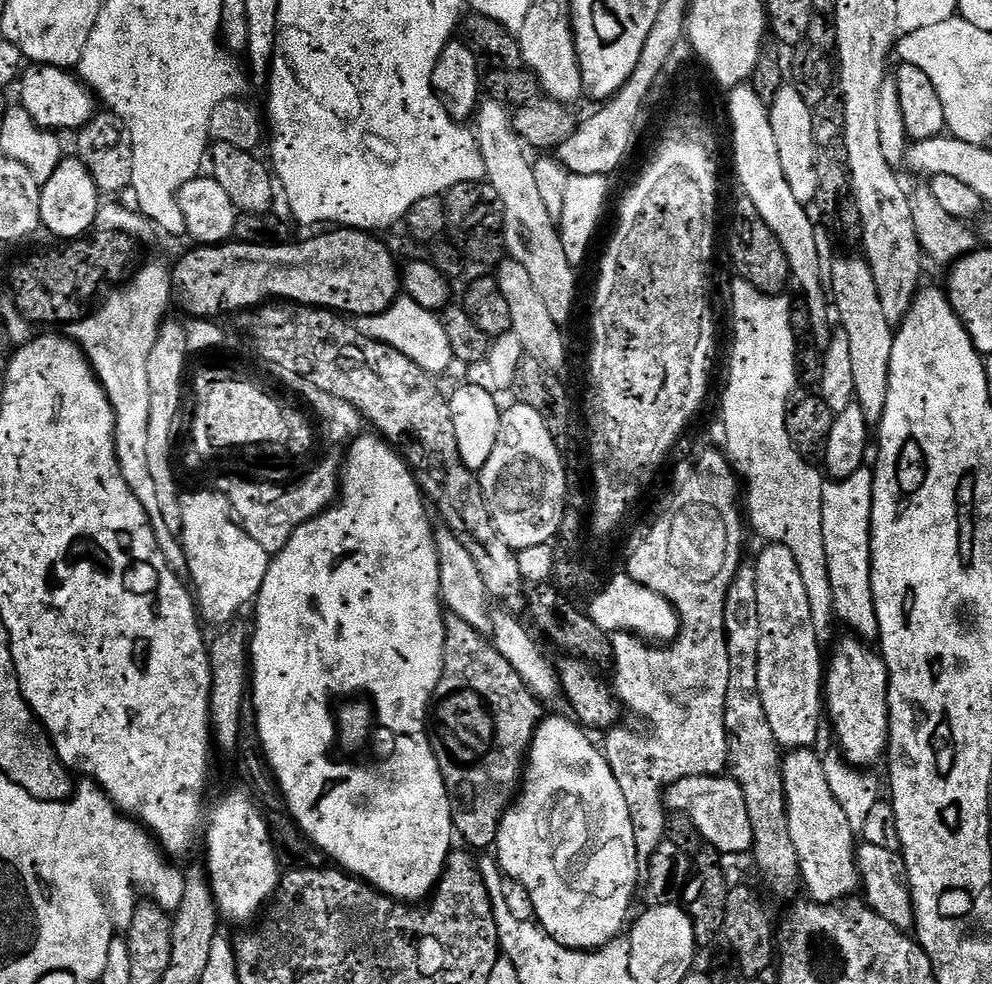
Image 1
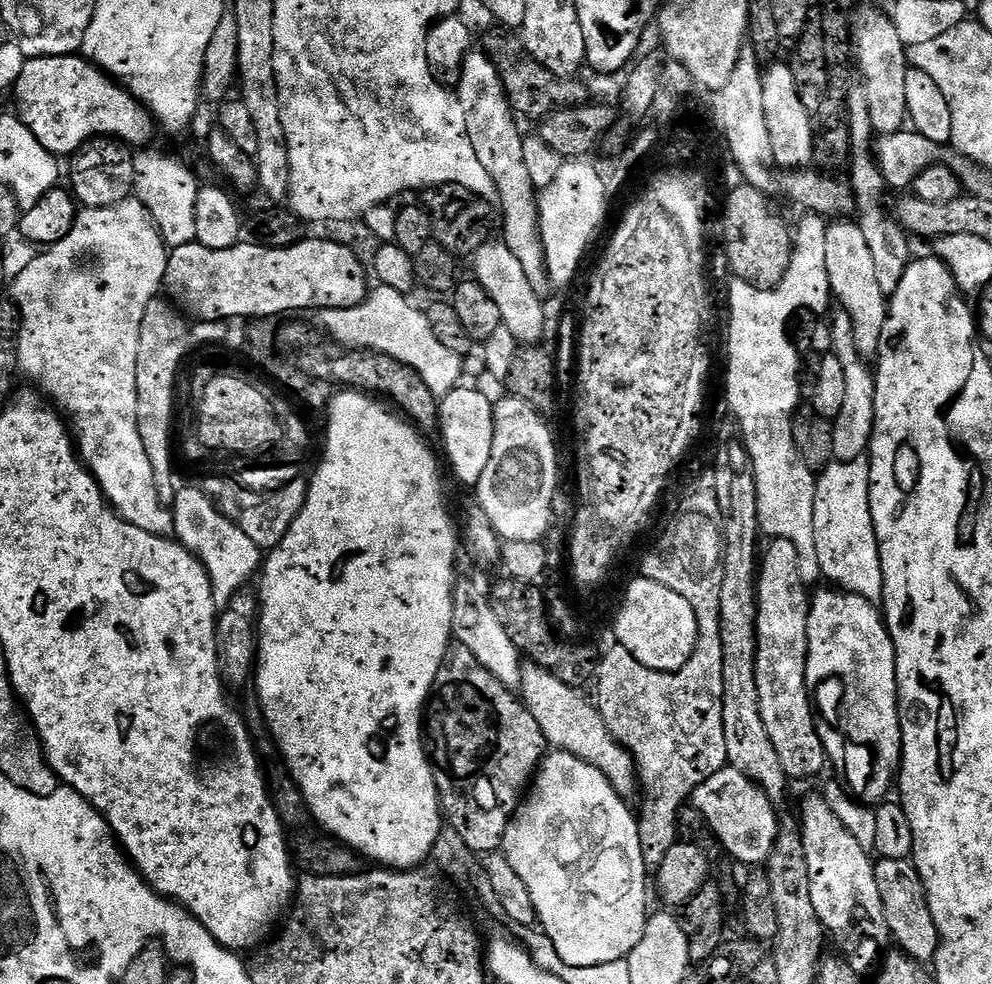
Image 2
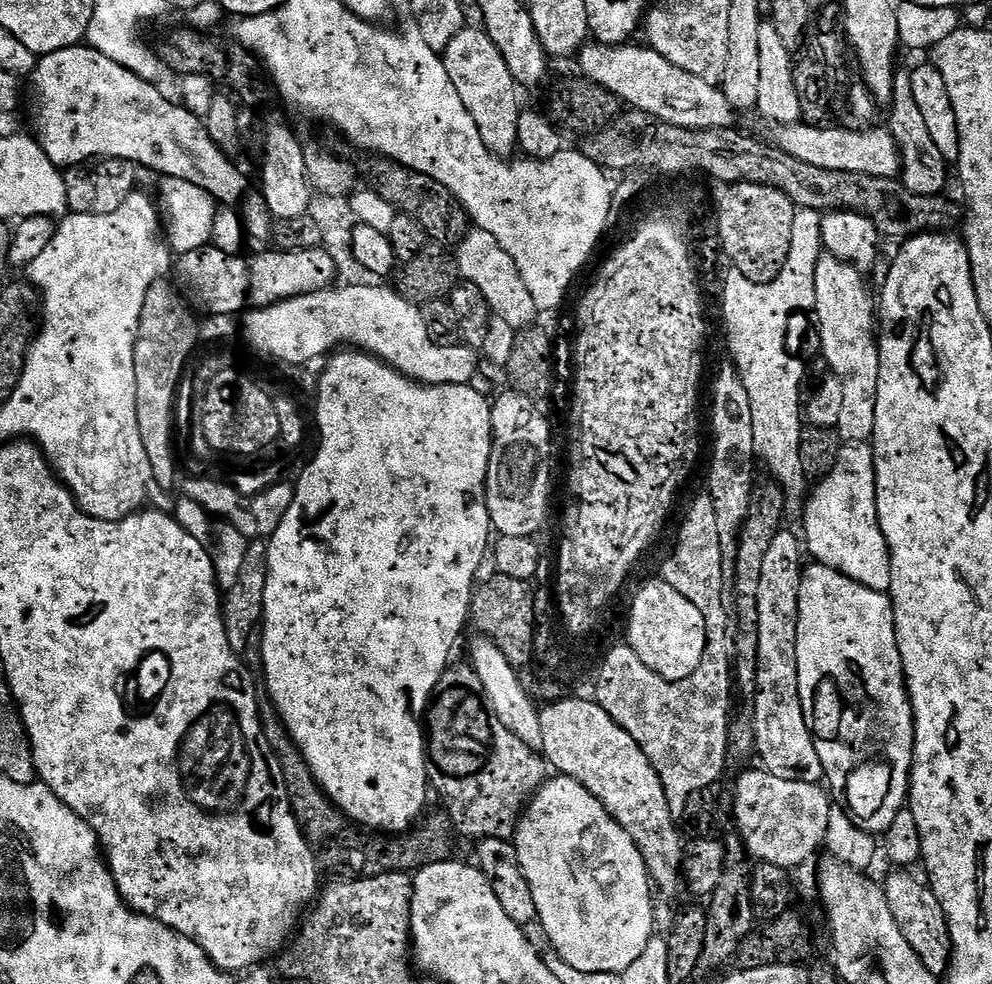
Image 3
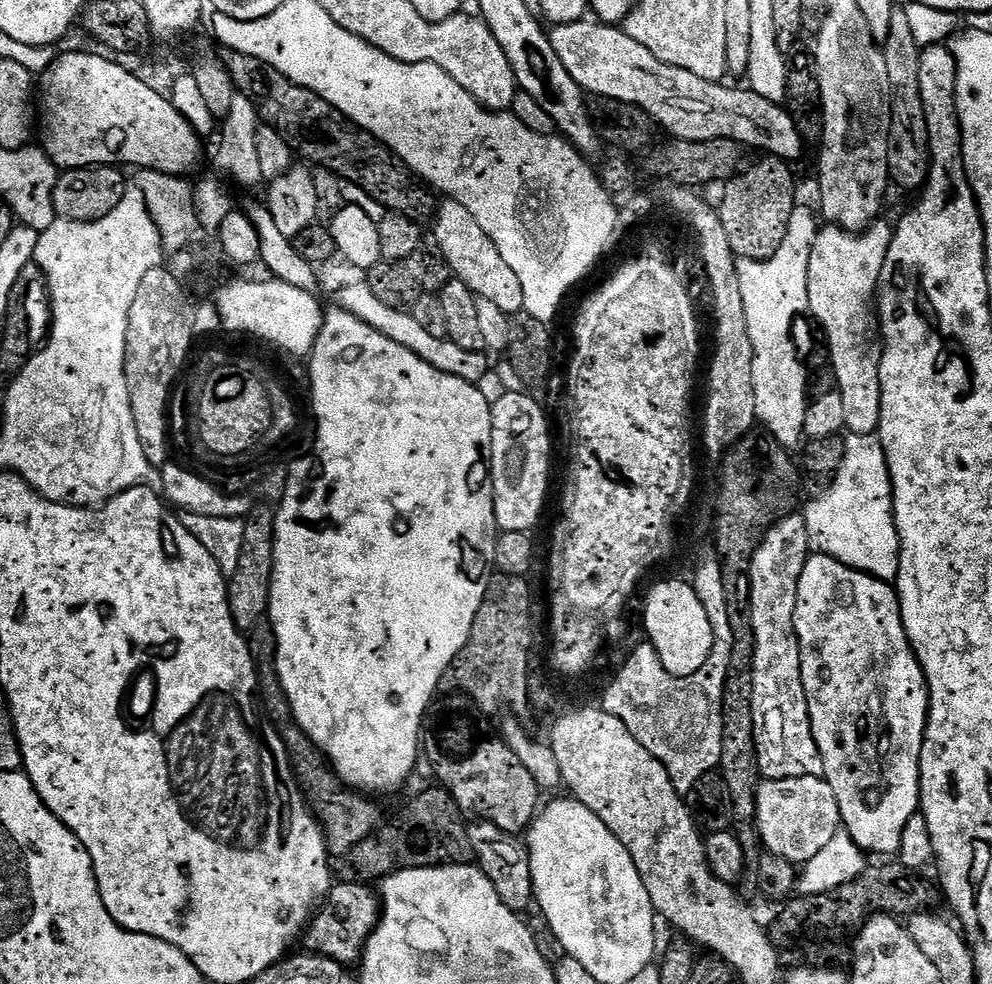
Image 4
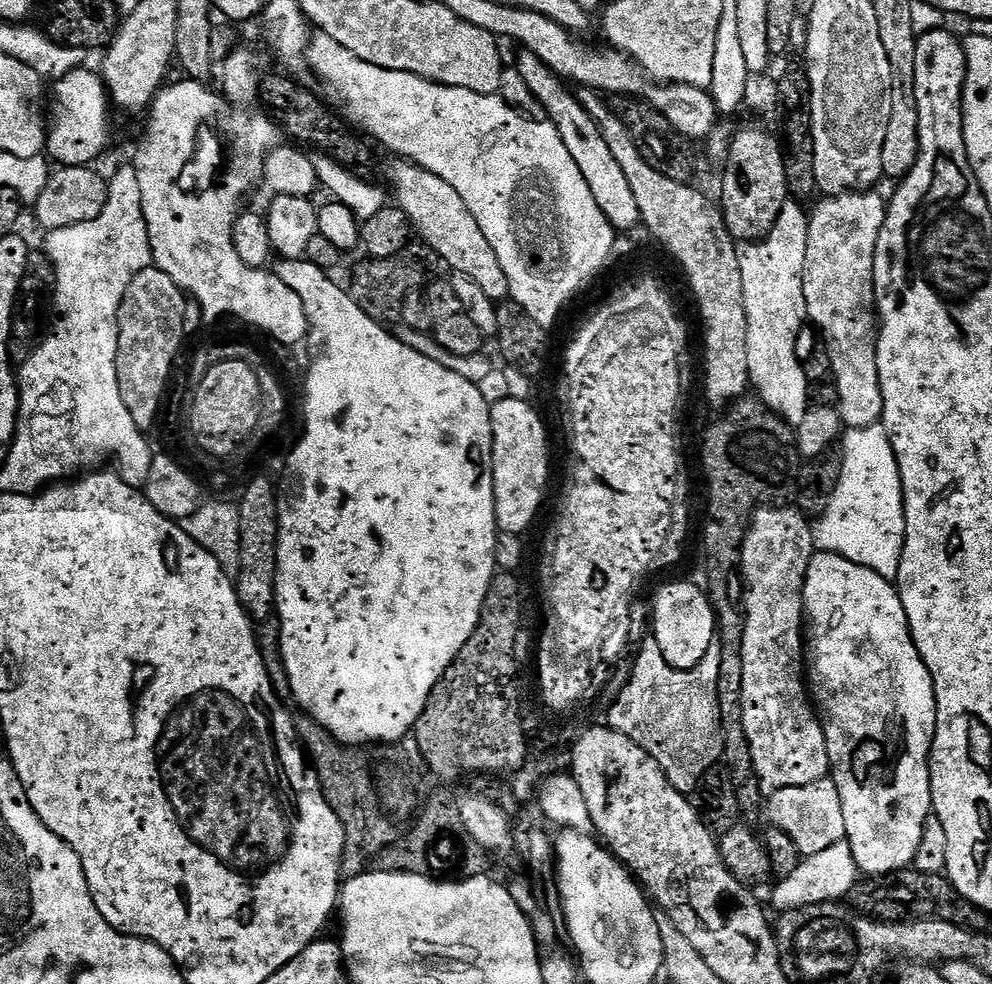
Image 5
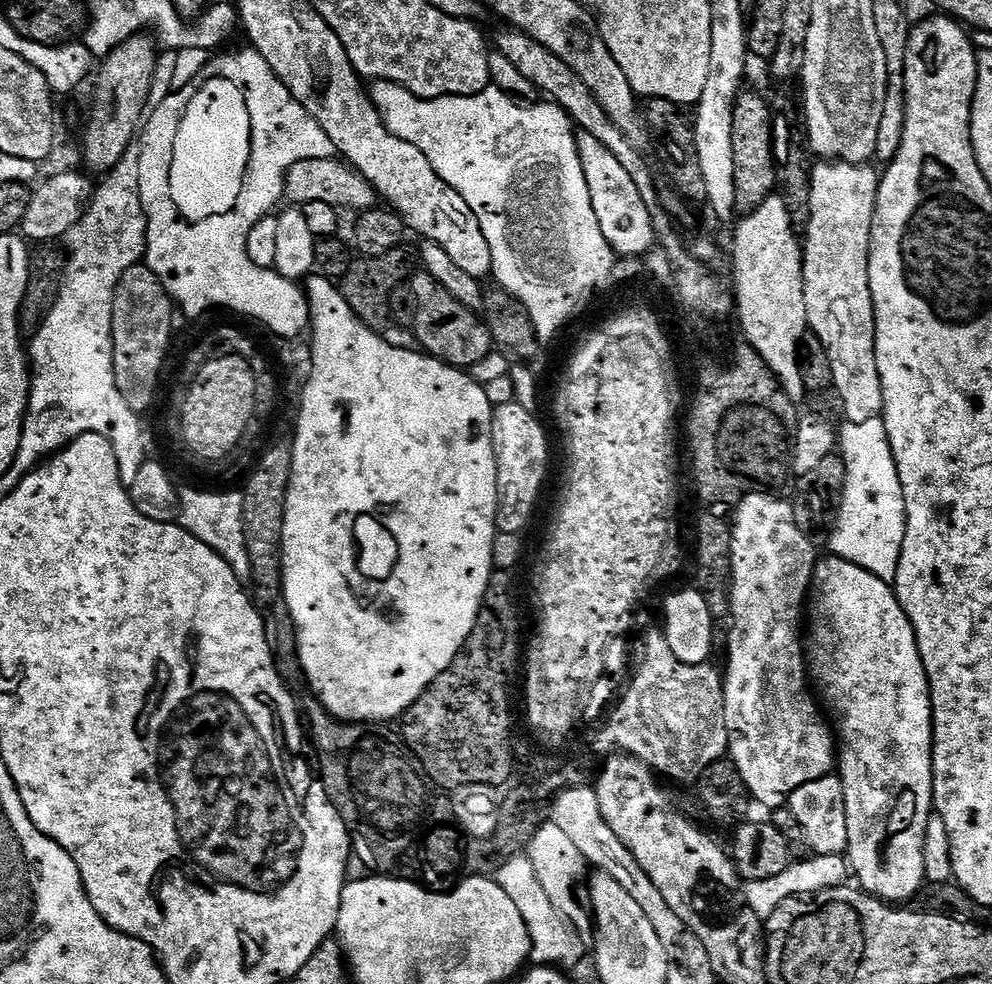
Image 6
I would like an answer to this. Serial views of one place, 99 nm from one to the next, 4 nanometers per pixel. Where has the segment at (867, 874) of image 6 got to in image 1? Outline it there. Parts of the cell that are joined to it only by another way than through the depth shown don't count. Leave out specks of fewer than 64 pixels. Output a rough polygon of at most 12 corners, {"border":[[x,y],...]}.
{"border":[[845,635],[822,699],[843,759],[864,770],[888,750],[888,668]]}

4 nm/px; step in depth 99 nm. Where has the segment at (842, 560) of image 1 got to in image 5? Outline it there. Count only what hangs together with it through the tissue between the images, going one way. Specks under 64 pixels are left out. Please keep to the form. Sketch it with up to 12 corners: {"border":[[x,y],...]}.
{"border":[[883,423],[843,433],[812,543],[895,581],[906,518]]}

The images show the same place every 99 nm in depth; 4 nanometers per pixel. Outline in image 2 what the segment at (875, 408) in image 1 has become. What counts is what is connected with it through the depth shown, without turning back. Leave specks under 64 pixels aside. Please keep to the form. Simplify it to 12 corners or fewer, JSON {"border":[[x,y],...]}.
{"border":[[859,223],[826,230],[832,295],[861,356],[880,351],[889,297]]}

